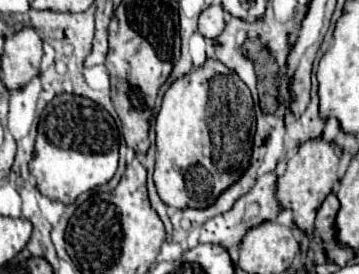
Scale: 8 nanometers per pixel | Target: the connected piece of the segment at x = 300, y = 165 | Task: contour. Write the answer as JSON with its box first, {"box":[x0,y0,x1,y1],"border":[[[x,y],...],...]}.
{"box":[276,138,340,234],"border":[[[314,138],[300,144],[290,154],[286,172],[278,178],[278,192],[276,192],[278,202],[282,204],[282,208],[294,210],[294,222],[306,234],[314,230],[316,210],[320,208],[322,200],[332,192],[334,184],[338,182],[338,166],[340,166],[340,156],[336,152],[334,142],[326,142],[324,138]]]}

